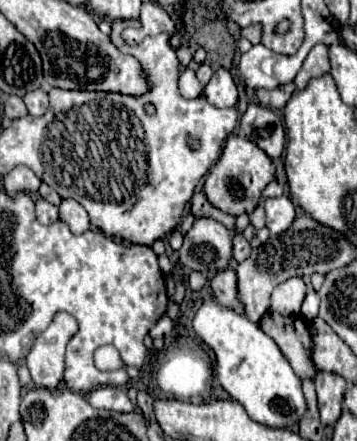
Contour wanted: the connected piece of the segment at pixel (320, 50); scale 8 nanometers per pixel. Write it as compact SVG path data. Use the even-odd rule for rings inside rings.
M315 45L309 51L309 55L307 55L307 59L305 59L299 75L295 77L297 89L299 91L305 89L311 79L323 77L327 71L329 71L329 53L327 53L327 47L325 45Z

